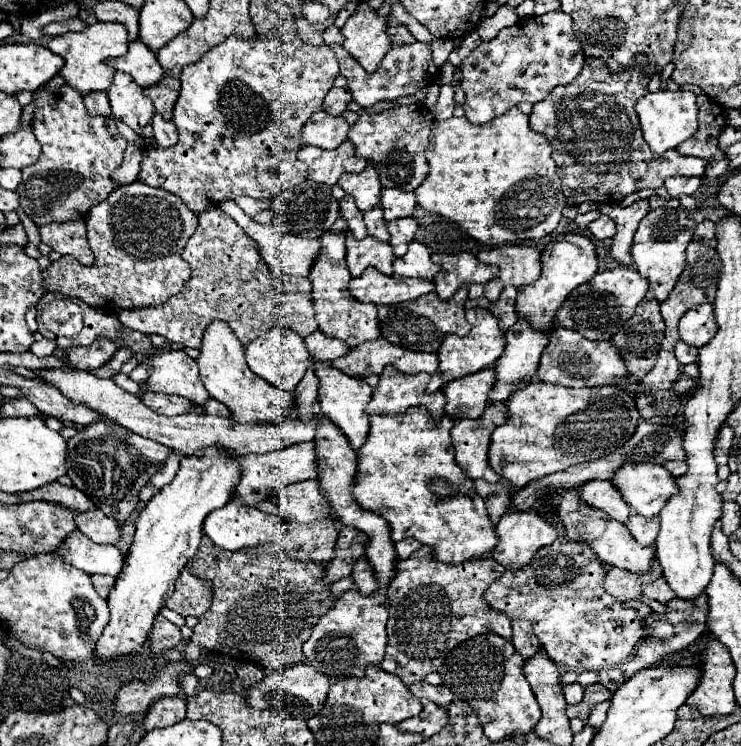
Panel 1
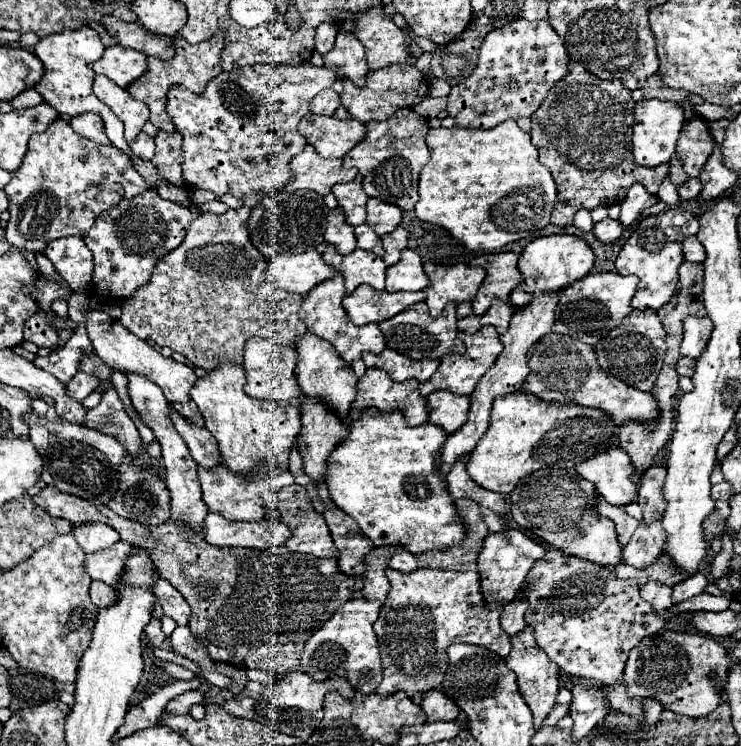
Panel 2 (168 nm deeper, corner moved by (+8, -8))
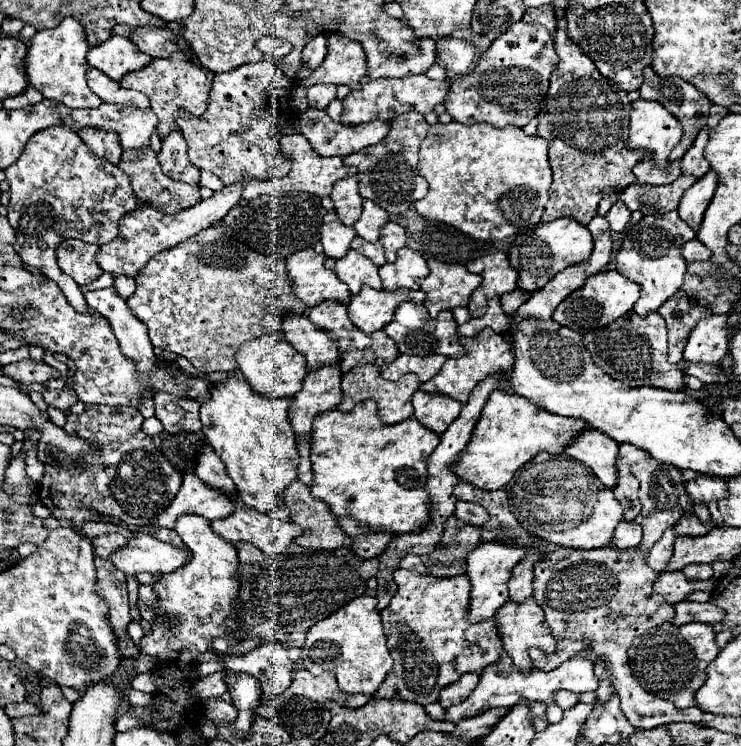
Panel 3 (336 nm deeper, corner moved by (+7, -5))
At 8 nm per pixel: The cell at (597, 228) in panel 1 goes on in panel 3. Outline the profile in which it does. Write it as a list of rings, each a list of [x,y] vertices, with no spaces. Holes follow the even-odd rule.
[[[616,201],[616,203],[612,205],[612,209],[606,213],[606,221],[610,223],[610,229],[612,229],[612,231],[616,231],[616,233],[624,231],[626,225],[628,225],[628,221],[630,221],[630,211],[628,211],[628,207],[624,207],[622,201]]]

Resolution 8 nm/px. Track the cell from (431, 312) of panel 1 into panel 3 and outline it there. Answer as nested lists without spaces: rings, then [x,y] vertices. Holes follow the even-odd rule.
[[[402,303],[396,313],[394,319],[384,327],[384,331],[396,341],[398,351],[406,353],[406,355],[446,355],[446,357],[462,357],[466,351],[458,339],[456,333],[456,321],[452,317],[452,311],[440,311],[436,319],[430,317],[430,313],[426,311],[424,305],[418,303]]]

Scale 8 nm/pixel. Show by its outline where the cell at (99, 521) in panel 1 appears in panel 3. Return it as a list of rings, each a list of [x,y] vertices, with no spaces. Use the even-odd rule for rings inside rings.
[[[108,533],[108,535],[100,535],[100,537],[94,537],[92,539],[92,545],[94,545],[94,553],[102,559],[108,557],[108,553],[120,549],[126,545],[126,537],[120,535],[120,533]]]

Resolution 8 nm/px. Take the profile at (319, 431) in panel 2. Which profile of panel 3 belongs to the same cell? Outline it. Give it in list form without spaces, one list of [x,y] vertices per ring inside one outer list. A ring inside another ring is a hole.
[[[318,369],[316,373],[306,375],[306,379],[302,381],[302,391],[292,397],[288,409],[290,425],[298,439],[312,437],[312,421],[320,413],[338,409],[344,399],[340,379],[340,369]]]

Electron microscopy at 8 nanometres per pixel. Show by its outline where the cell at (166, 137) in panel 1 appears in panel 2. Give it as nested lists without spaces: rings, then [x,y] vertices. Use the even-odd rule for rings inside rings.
[[[159,130],[157,138],[155,138],[155,156],[153,156],[153,164],[157,166],[159,174],[175,184],[175,186],[181,186],[181,188],[187,188],[187,182],[183,180],[183,170],[181,170],[181,162],[183,162],[183,156],[181,156],[181,142],[183,138],[179,136],[179,132],[173,132],[173,134],[167,134],[163,130]]]

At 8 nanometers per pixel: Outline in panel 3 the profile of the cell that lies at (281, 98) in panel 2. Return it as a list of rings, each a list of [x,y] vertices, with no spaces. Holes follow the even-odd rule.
[[[272,61],[248,63],[240,69],[214,75],[206,113],[194,117],[182,111],[176,117],[176,125],[188,143],[190,163],[198,171],[212,171],[224,185],[234,185],[246,177],[264,181],[284,177],[290,171],[290,159],[282,153],[274,131],[286,129],[296,117],[290,105],[294,87],[296,81],[286,77]]]

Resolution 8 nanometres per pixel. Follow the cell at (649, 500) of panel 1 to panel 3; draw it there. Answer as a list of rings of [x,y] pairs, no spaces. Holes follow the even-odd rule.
[[[588,429],[588,433],[582,433],[580,437],[576,437],[576,441],[572,441],[572,445],[564,453],[588,465],[606,487],[614,489],[618,479],[618,473],[616,473],[618,449],[620,449],[620,443],[612,441],[612,437],[596,429]]]

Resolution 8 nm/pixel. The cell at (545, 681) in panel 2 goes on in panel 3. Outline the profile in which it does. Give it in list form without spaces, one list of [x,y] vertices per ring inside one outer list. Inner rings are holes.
[[[508,601],[504,607],[498,609],[498,613],[494,615],[496,617],[496,623],[500,625],[500,637],[504,641],[504,649],[506,653],[510,655],[510,659],[514,661],[514,665],[522,671],[522,673],[530,673],[534,671],[534,663],[530,659],[530,649],[542,649],[544,655],[552,655],[556,653],[556,639],[542,629],[542,621],[544,621],[544,615],[542,615],[542,609],[536,605],[536,601],[524,601],[524,605],[512,605],[512,601]]]

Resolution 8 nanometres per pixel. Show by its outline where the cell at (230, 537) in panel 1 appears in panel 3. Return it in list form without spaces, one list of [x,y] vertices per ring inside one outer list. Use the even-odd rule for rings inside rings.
[[[240,507],[226,519],[212,521],[212,531],[216,531],[224,541],[248,541],[268,555],[280,555],[284,549],[302,533],[302,527],[292,521],[272,519],[262,511]]]

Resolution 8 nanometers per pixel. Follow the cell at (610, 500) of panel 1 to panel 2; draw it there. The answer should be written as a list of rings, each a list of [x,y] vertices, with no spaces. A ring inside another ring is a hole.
[[[601,502],[595,510],[615,522],[615,526],[617,526],[617,540],[619,540],[621,546],[625,546],[631,540],[635,528],[641,524],[639,520],[631,518],[623,508],[615,508],[613,504],[607,504],[607,502]]]

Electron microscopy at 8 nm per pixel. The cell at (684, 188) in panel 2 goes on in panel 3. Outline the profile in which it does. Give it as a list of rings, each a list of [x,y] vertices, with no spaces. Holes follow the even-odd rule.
[[[680,175],[674,183],[670,185],[660,185],[660,187],[650,187],[650,185],[636,185],[632,183],[626,187],[618,199],[624,201],[624,205],[630,211],[642,211],[644,215],[652,213],[668,213],[672,209],[678,209],[682,195],[690,189],[690,185],[696,179],[688,175]]]

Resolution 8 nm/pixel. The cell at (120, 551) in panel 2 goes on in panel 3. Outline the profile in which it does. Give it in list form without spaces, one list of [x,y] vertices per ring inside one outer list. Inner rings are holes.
[[[136,533],[128,539],[128,545],[110,553],[108,561],[126,575],[150,573],[160,577],[162,573],[172,573],[188,561],[188,551],[180,551],[174,545],[162,543],[156,537]]]

